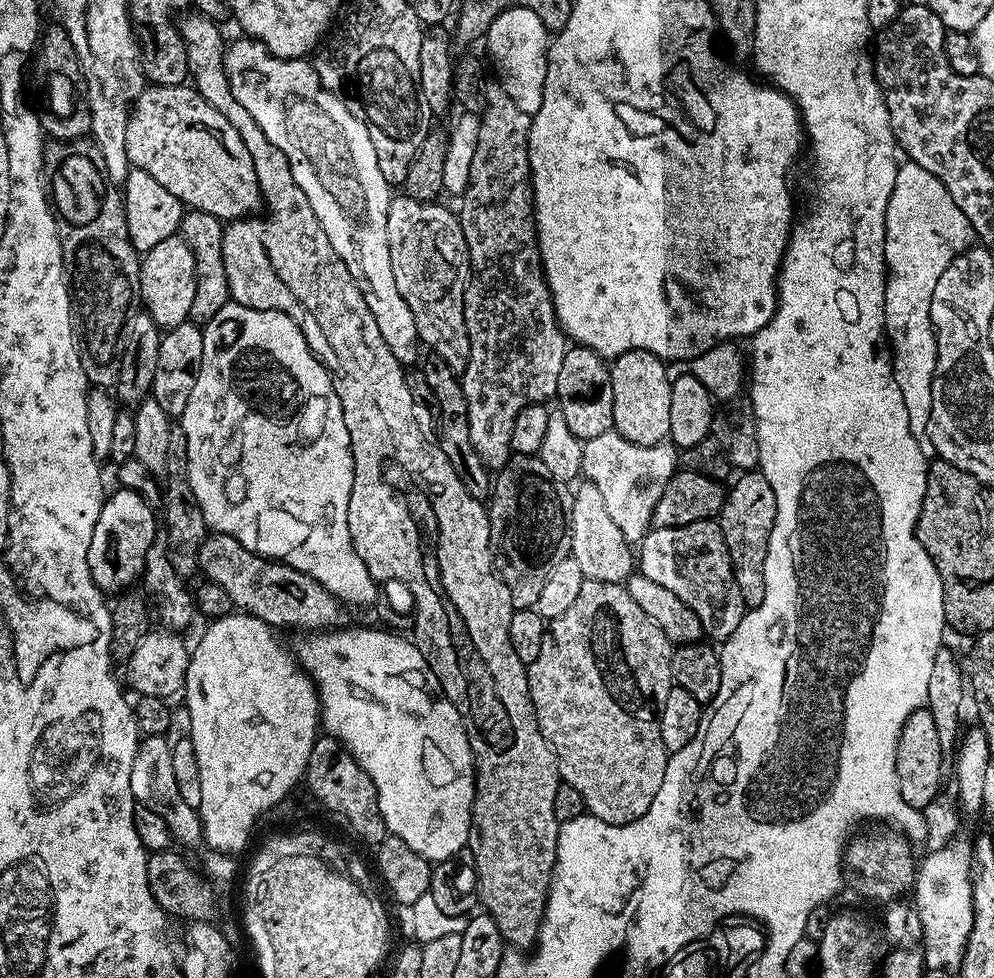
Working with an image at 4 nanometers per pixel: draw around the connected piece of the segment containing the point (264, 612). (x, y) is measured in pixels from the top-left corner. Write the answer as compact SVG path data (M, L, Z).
M224 532L205 535L200 543L198 568L205 581L216 583L229 595L233 609L247 612L271 624L273 629L335 630L349 623L349 609L314 578L302 574L302 570L294 570L289 564L246 550L242 542Z

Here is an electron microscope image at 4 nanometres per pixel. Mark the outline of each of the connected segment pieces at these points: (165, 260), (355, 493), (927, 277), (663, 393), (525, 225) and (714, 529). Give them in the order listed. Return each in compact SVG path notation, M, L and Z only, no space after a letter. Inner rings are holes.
M179 234L158 242L151 250L143 253L140 260L138 296L144 299L143 311L148 312L161 330L171 330L185 323L194 303L196 285L196 263L194 254Z
M191 15L186 17L184 21L181 19L178 24L180 37L184 40L186 46L188 75L191 83L196 91L200 93L200 96L206 98L206 102L210 102L210 106L214 106L214 110L218 110L218 114L225 116L230 122L230 126L234 126L234 130L238 130L242 142L246 142L246 150L250 150L250 158L254 158L254 174L258 174L258 186L260 187L263 207L265 209L268 207L268 213L261 220L258 218L259 215L253 214L231 221L224 229L222 262L226 266L228 295L235 303L242 306L250 306L263 312L274 310L275 312L287 314L302 330L302 334L308 343L308 349L332 373L332 384L336 388L337 394L340 395L342 414L346 418L346 430L350 430L350 446L354 458L354 486L350 490L350 506L348 507L348 525L350 526L352 545L358 554L358 558L362 558L362 562L366 562L366 570L370 570L370 574L377 582L401 580L412 591L412 600L416 603L416 612L414 611L414 633L416 632L414 643L416 649L424 655L430 670L434 670L440 688L444 691L444 697L456 707L458 714L463 718L468 741L472 747L472 756L476 759L476 797L472 807L472 832L468 836L468 844L470 845L470 852L472 848L470 860L476 867L478 900L482 906L484 903L483 911L492 916L494 922L498 922L498 930L504 936L505 945L516 950L531 949L540 933L540 920L544 916L544 907L548 901L548 891L550 890L552 871L556 861L556 843L558 842L561 826L561 821L556 820L556 791L562 788L562 781L560 771L556 769L556 755L552 753L552 747L546 742L546 738L536 721L536 711L528 693L527 667L518 658L518 654L514 654L514 646L510 646L510 618L514 609L510 598L510 590L506 590L500 573L496 571L496 565L492 562L488 509L481 501L475 500L468 493L466 486L462 486L462 478L458 478L458 474L454 474L454 466L450 466L450 458L446 458L446 454L442 454L437 433L434 431L434 416L429 405L417 404L416 399L410 394L410 386L406 386L406 378L404 377L405 365L400 364L398 358L394 358L394 354L390 354L390 346L386 346L386 342L382 339L382 334L378 331L378 322L374 322L374 314L370 314L370 310L366 306L366 298L362 294L362 290L358 290L356 285L356 279L350 274L350 270L346 270L346 262L342 262L342 258L338 258L334 246L330 246L330 238L326 238L326 230L322 230L318 218L314 218L314 210L310 207L310 201L306 199L306 194L302 194L302 186L298 186L298 182L294 182L294 174L290 174L288 159L282 154L282 150L278 150L278 146L274 146L274 142L270 142L270 138L266 138L266 134L262 134L258 122L254 122L254 118L250 118L250 114L234 98L224 69L226 39L224 40L223 34L220 33L221 25L217 21L211 20L209 16ZM380 456L396 456L396 460L392 460L392 464L384 464L384 460L380 460Z
M904 162L897 167L894 190L886 206L886 238L884 261L888 267L884 327L890 345L894 382L902 390L906 414L910 414L910 430L929 458L936 456L936 447L928 433L932 405L932 379L936 369L936 332L930 322L930 298L942 270L958 253L973 243L974 233L966 214L950 198L946 186L930 170Z
M630 350L626 354L615 357L611 361L608 373L610 386L614 386L614 418L612 426L626 442L634 442L638 446L652 446L665 443L670 436L670 400L673 377L668 376L669 365L660 357L646 350Z
M498 86L484 90L484 111L479 113L478 146L466 190L459 197L458 215L462 234L468 247L470 275L464 291L464 317L470 334L470 358L460 385L466 394L466 414L470 418L470 442L478 450L478 458L490 470L504 468L514 453L510 434L514 418L522 406L544 404L555 397L558 373L566 351L566 337L554 310L548 279L540 261L540 247L536 241L536 215L532 205L532 171L528 153L528 135L532 117L518 110L514 102Z
M715 519L673 528L652 528L638 545L638 572L650 578L650 582L658 582L658 586L666 586L666 590L678 594L698 614L698 622L702 622L704 636L709 641L723 642L738 630L746 609L738 582L734 582L722 530Z

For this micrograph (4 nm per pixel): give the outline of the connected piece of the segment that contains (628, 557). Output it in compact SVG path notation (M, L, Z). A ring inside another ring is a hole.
M581 479L576 486L576 493L572 496L572 508L570 504L570 511L566 516L570 554L574 562L578 562L586 580L624 584L634 572L633 545L626 538L622 538L622 530L618 530L618 525L611 520L598 486L586 479Z

